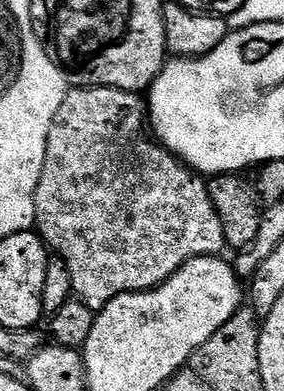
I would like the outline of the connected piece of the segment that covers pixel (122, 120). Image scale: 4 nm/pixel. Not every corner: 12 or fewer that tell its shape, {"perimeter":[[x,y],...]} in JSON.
{"perimeter":[[67,89],[37,233],[95,312],[227,249],[137,93]]}

